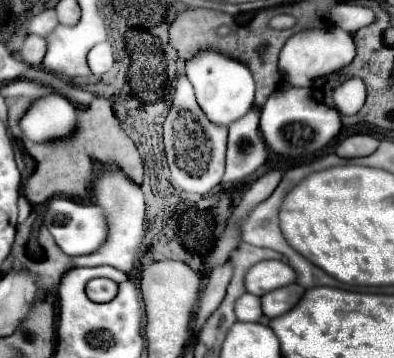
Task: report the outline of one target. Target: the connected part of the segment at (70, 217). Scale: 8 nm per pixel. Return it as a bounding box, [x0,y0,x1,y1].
[44,197,106,257]

